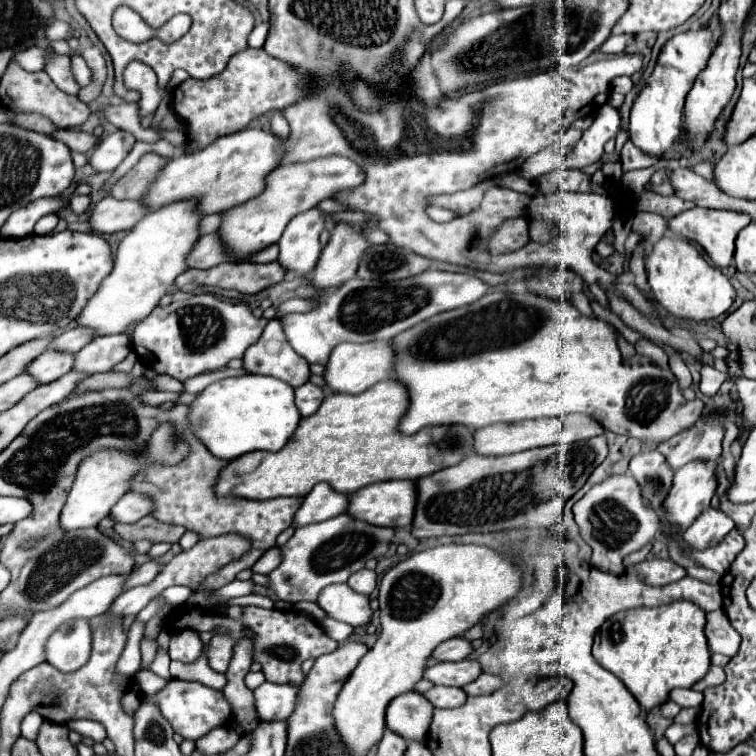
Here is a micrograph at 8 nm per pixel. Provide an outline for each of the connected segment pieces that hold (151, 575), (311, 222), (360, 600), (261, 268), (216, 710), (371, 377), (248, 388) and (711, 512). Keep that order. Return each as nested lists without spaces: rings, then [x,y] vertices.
[[[149,559],[145,565],[137,567],[131,573],[131,577],[127,581],[127,589],[135,587],[135,585],[147,585],[147,583],[151,583],[159,571],[161,571],[161,563],[157,559]]]
[[[309,209],[293,217],[279,239],[279,263],[299,275],[307,275],[321,251],[319,233],[325,229],[325,215],[321,209]]]
[[[329,585],[319,593],[317,605],[327,613],[327,617],[343,621],[351,627],[367,625],[373,611],[369,609],[369,597],[355,593],[349,585]]]
[[[277,261],[267,263],[267,265],[259,265],[259,263],[221,263],[213,269],[201,271],[201,269],[187,269],[183,275],[179,275],[175,279],[175,287],[183,289],[189,285],[207,285],[207,287],[221,287],[221,289],[235,289],[239,293],[259,293],[279,281],[283,281],[287,275],[287,271],[283,271],[283,267],[279,267]]]
[[[171,679],[159,693],[143,695],[143,699],[155,699],[155,703],[159,705],[161,715],[171,723],[173,731],[179,733],[183,739],[197,741],[199,737],[207,735],[213,727],[231,723],[231,719],[229,719],[231,717],[231,705],[223,697],[223,693],[215,691],[207,685],[201,685],[197,681]]]
[[[393,341],[383,343],[341,343],[331,353],[329,363],[325,365],[325,381],[327,387],[335,393],[363,393],[379,381],[391,379],[393,375],[393,361],[395,361],[395,345]]]
[[[239,375],[211,383],[191,403],[189,423],[207,449],[221,459],[237,459],[251,451],[279,451],[291,439],[301,415],[293,403],[293,387],[265,375]]]
[[[709,507],[695,519],[695,523],[685,531],[683,537],[691,547],[707,549],[717,545],[733,527],[735,523],[731,517],[727,517],[721,509]]]

